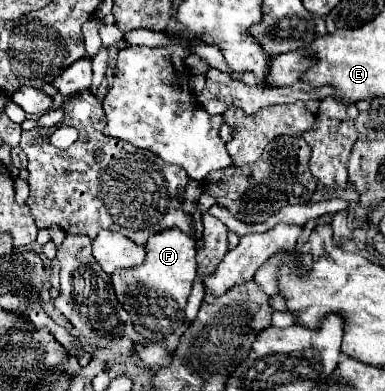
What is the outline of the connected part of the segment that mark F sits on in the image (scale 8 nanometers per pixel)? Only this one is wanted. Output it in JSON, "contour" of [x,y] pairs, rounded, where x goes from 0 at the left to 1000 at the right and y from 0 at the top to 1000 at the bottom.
{"contour":[[[460,583],[397,598],[377,629],[382,655],[366,680],[314,685],[294,696],[294,737],[304,767],[340,803],[351,844],[387,870],[449,854],[481,813],[481,777],[512,701],[506,619]]]}

